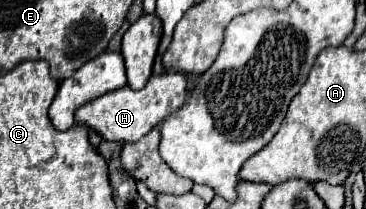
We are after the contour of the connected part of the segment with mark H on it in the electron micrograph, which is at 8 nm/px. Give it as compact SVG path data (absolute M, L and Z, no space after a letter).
M162 73L162 75L152 75L146 87L140 91L134 91L126 85L122 89L106 93L104 97L98 97L96 101L82 105L74 113L74 119L86 123L106 141L128 143L142 139L160 121L176 113L176 109L180 109L184 101L186 101L186 77L182 73Z

